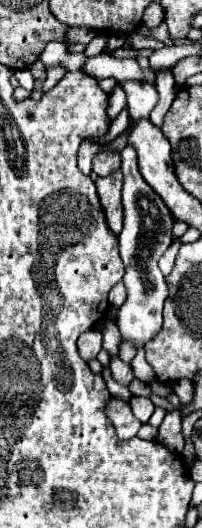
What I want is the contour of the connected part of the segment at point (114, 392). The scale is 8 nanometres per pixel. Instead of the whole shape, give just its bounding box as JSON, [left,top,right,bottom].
[102,367,132,402]

